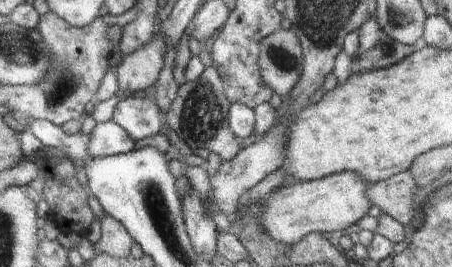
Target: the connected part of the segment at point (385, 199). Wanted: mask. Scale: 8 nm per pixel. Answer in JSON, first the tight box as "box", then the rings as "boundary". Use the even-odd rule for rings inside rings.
{"box":[369,170,417,225],"boundary":[[[409,170],[394,175],[393,178],[369,186],[369,197],[373,206],[380,207],[383,214],[396,219],[398,223],[410,225],[412,219],[412,197],[417,183]]]}

